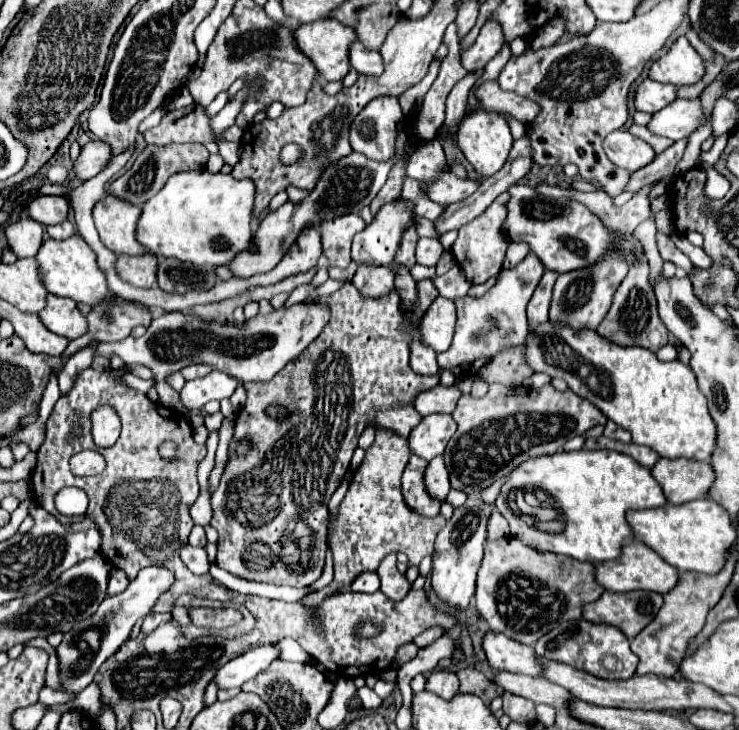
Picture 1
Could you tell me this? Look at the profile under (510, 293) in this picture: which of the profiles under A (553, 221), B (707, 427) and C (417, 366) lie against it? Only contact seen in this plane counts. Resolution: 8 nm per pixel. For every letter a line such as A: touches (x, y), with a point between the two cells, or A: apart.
A: touches (538, 259)
B: touches (525, 336)
C: touches (437, 363)

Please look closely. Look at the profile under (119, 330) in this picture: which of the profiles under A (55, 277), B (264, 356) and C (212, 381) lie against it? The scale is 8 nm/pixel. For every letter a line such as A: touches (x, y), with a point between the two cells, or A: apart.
A: touches (103, 300)
B: touches (75, 352)
C: apart

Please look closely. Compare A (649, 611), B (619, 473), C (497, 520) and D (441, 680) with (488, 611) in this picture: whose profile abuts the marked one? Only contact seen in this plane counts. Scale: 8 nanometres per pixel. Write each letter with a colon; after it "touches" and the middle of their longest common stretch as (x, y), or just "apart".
A: touches (589, 602)
B: touches (549, 551)
C: touches (498, 538)
D: apart

